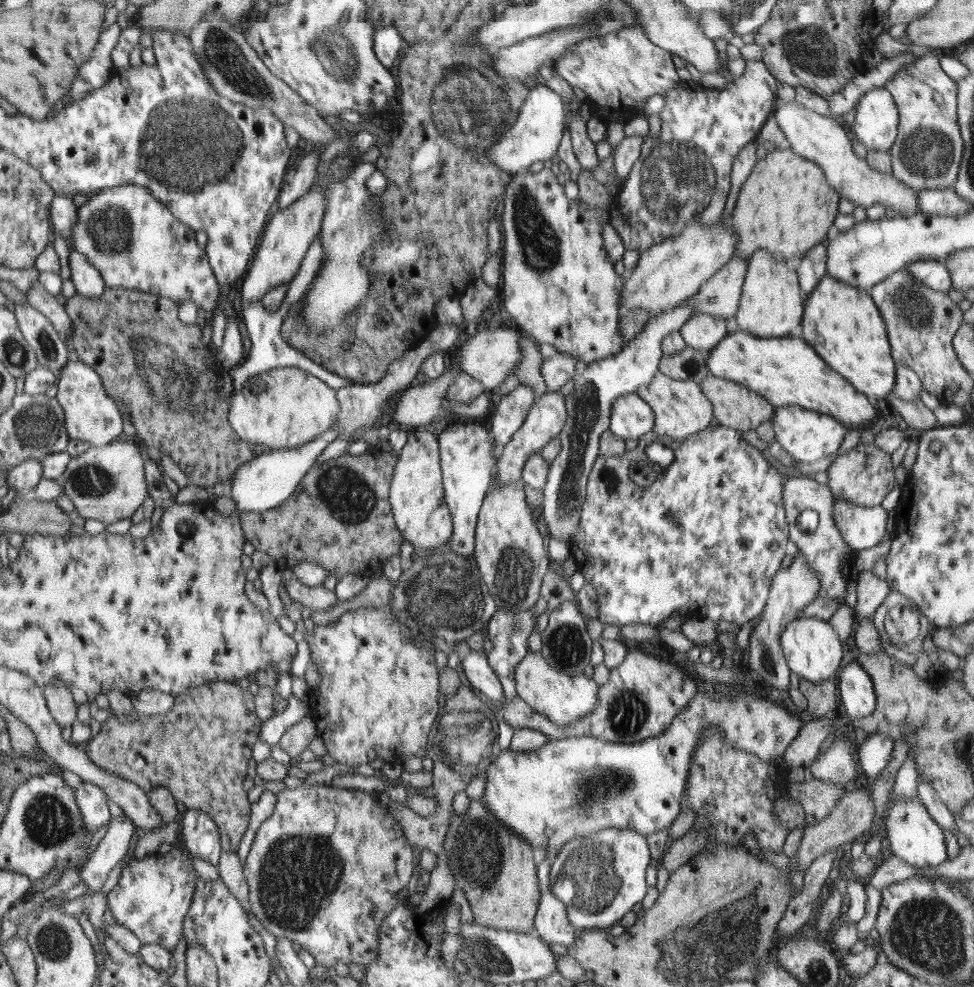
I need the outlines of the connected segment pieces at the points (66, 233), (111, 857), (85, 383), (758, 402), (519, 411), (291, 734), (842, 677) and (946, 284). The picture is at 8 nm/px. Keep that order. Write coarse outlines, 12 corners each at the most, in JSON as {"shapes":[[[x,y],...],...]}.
{"shapes":[[[54,196],[50,218],[54,232],[74,251],[78,222],[73,197]],[[126,815],[111,818],[80,882],[90,894],[124,859],[137,827]],[[74,359],[55,397],[69,439],[119,440],[122,412],[94,368]],[[709,374],[699,386],[716,420],[752,430],[772,416],[767,398]],[[524,384],[502,396],[488,416],[499,448],[522,428],[534,404]],[[307,714],[286,729],[278,745],[300,760],[318,734]],[[856,660],[838,672],[851,720],[876,709],[872,679]],[[918,260],[904,270],[932,290],[946,293],[952,278],[942,261]]]}

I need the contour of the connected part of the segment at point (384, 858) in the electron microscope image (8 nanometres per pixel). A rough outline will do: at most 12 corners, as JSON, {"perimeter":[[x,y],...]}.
{"perimeter":[[286,787],[251,912],[316,964],[370,965],[412,878],[356,788]]}

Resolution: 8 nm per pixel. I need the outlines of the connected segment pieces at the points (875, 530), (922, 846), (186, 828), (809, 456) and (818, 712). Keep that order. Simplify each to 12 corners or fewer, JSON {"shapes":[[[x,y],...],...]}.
{"shapes":[[[833,500],[834,527],[855,552],[877,546],[892,514]],[[920,797],[888,807],[891,854],[918,869],[948,858]],[[199,809],[180,815],[186,852],[216,867],[224,850],[212,817]],[[796,405],[776,407],[776,440],[798,463],[838,453],[848,428]],[[836,679],[810,682],[799,689],[806,712],[819,718],[836,711]]]}

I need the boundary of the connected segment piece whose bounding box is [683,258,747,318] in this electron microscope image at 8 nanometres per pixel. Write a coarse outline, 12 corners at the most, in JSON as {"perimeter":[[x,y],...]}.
{"perimeter":[[733,259],[683,304],[735,316],[746,260]]}

